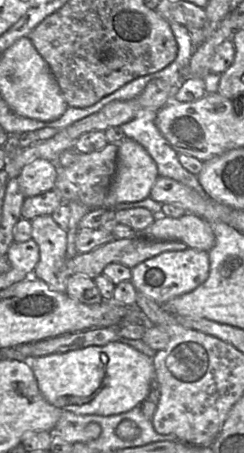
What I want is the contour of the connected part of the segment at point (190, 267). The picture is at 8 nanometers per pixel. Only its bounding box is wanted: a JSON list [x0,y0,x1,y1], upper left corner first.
[131,247,210,305]

